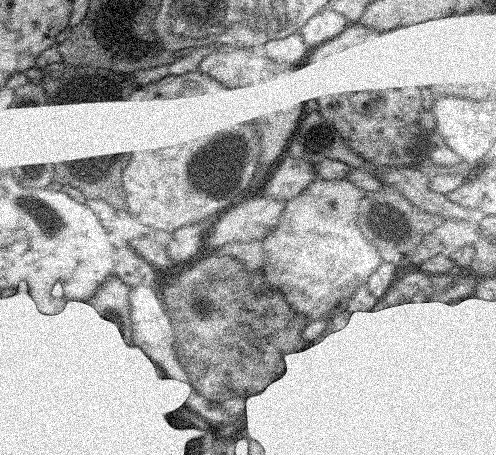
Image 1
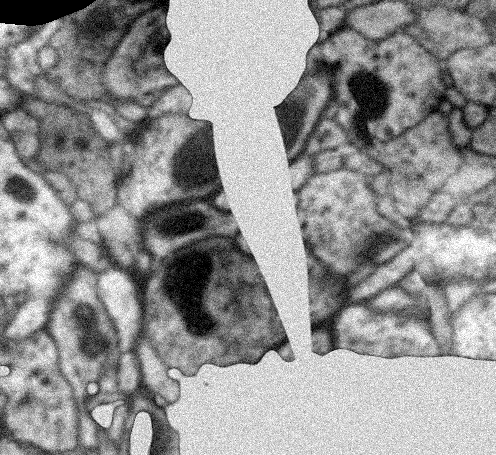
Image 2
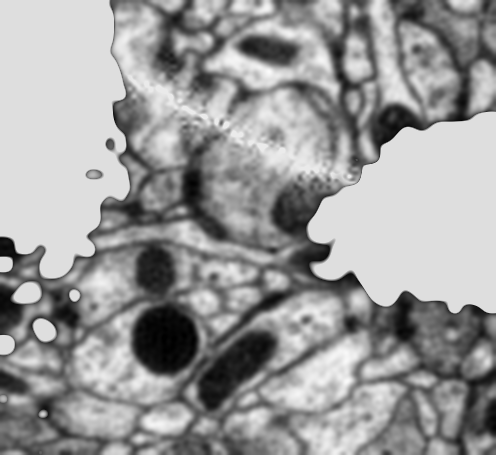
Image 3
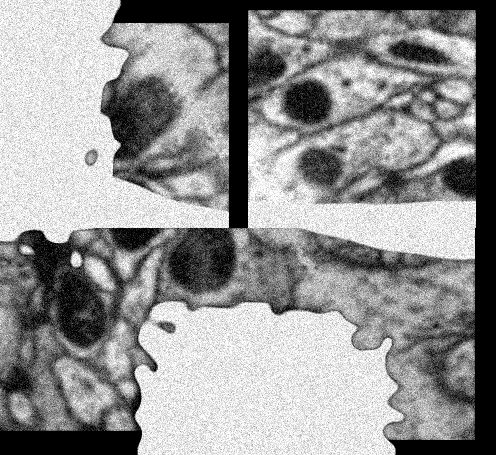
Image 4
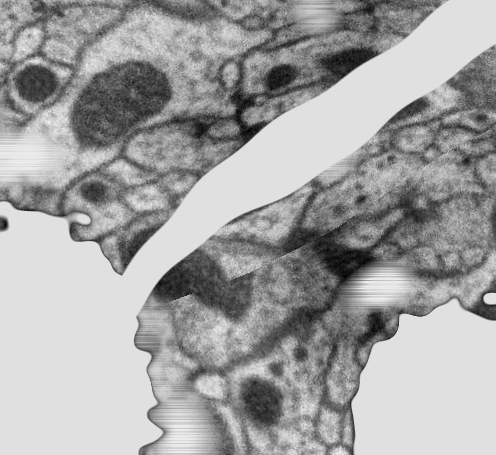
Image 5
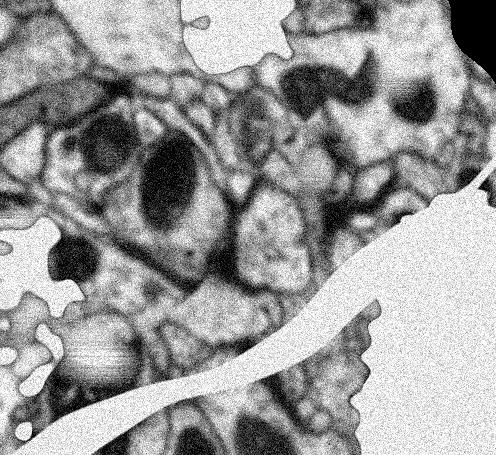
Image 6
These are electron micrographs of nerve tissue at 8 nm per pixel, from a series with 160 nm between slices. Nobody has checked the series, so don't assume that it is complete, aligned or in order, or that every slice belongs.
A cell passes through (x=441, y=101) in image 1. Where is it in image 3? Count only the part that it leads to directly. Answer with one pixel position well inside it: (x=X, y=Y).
(x=34, y=354)

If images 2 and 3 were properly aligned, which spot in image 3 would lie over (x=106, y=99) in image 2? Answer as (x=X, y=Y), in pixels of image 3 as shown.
(x=380, y=382)

